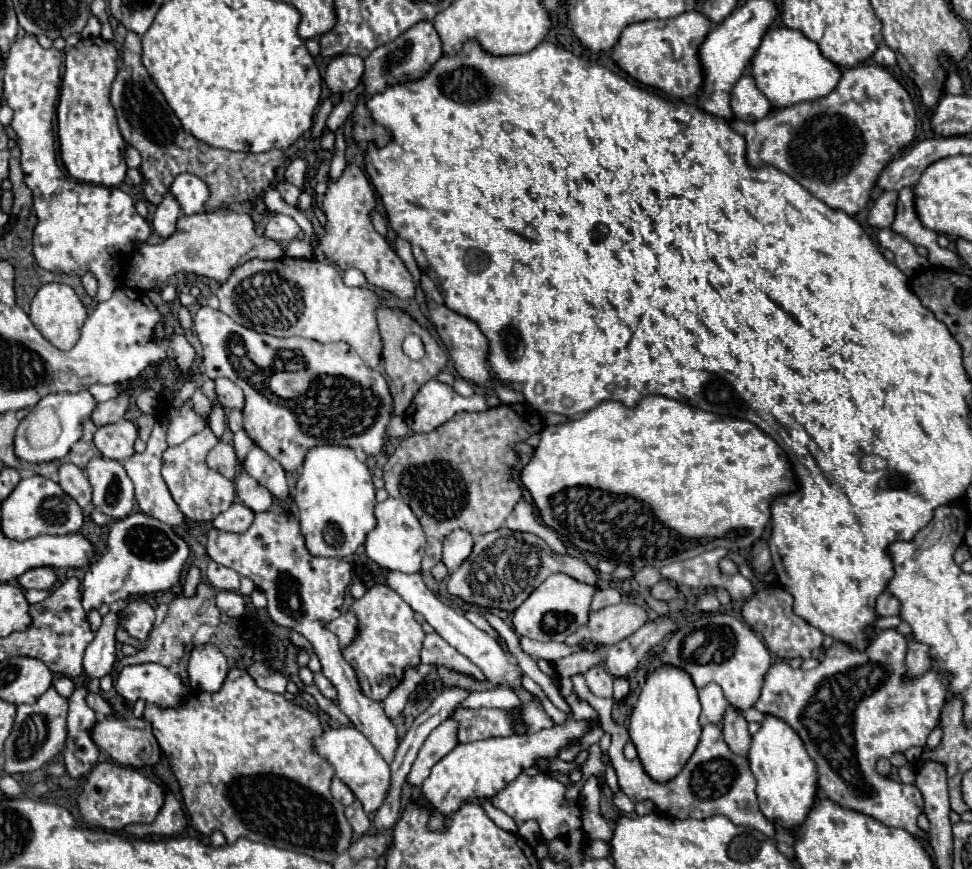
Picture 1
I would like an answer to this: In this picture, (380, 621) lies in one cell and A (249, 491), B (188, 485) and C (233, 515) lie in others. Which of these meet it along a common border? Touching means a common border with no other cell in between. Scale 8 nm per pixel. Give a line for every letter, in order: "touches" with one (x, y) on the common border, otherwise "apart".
A: apart
B: apart
C: apart

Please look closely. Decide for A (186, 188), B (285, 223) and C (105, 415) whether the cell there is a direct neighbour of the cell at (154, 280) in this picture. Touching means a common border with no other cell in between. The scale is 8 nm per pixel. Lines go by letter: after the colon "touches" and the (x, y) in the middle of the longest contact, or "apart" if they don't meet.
A: touches (193, 213)
B: touches (271, 239)
C: apart

